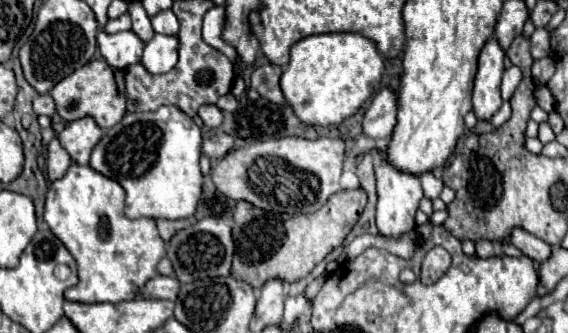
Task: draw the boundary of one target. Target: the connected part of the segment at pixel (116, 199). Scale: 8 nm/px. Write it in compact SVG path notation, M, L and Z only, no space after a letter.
M72 164L68 174L50 184L44 206L44 220L56 238L68 248L78 264L80 282L64 292L72 302L110 302L134 300L140 288L158 276L156 264L166 256L166 246L150 218L128 220L124 216L124 188L88 166Z

